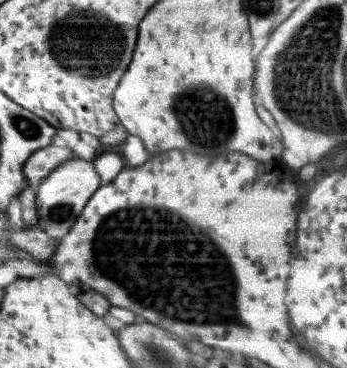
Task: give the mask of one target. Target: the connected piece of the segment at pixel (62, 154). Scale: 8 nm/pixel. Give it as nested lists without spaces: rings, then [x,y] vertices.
[[[51,144],[38,149],[27,158],[24,165],[26,186],[33,189],[36,193],[39,189],[40,182],[60,163],[71,158],[77,158],[77,155],[67,146],[59,147]]]

